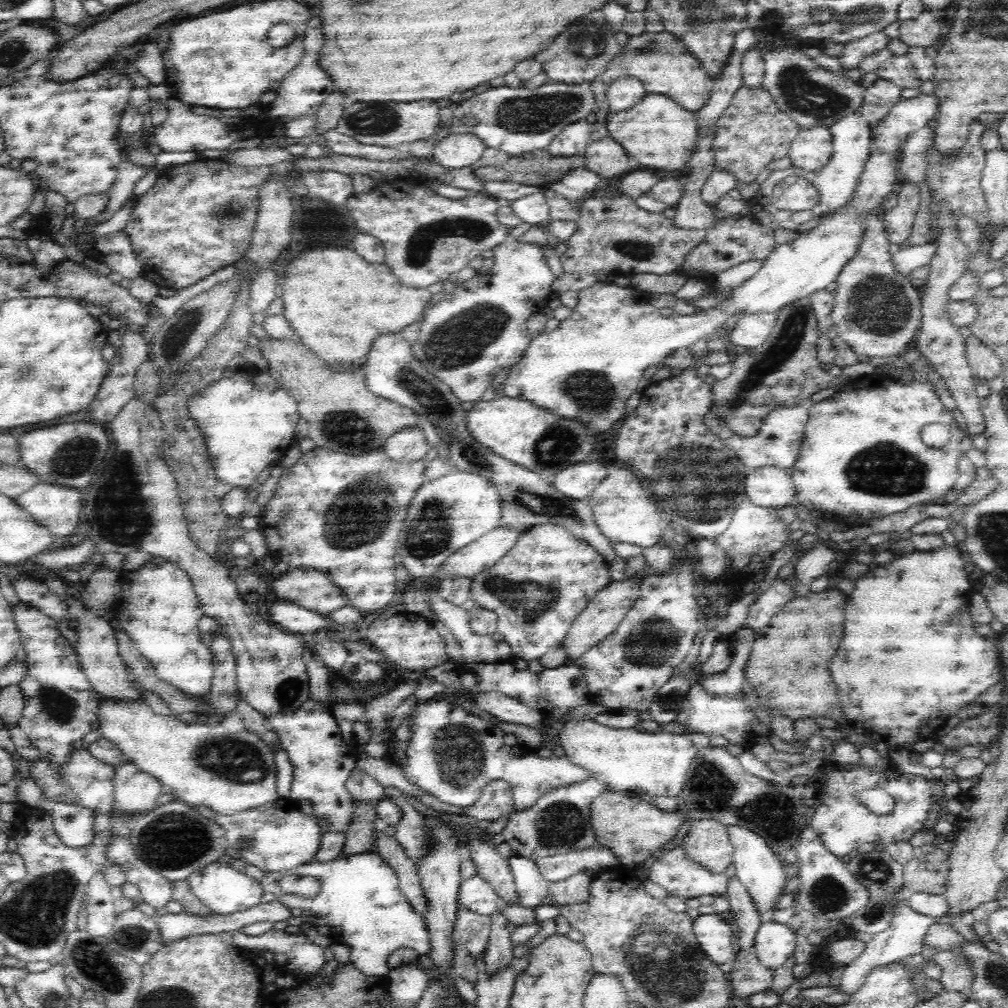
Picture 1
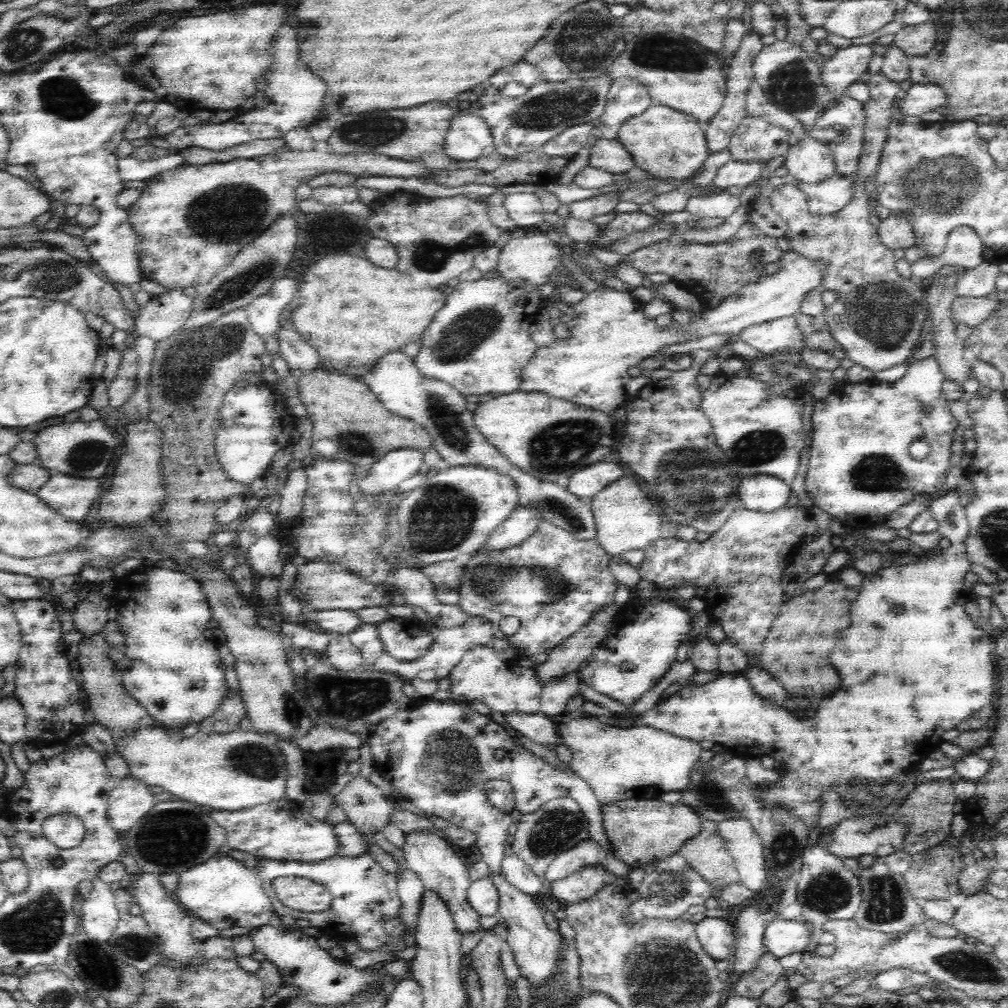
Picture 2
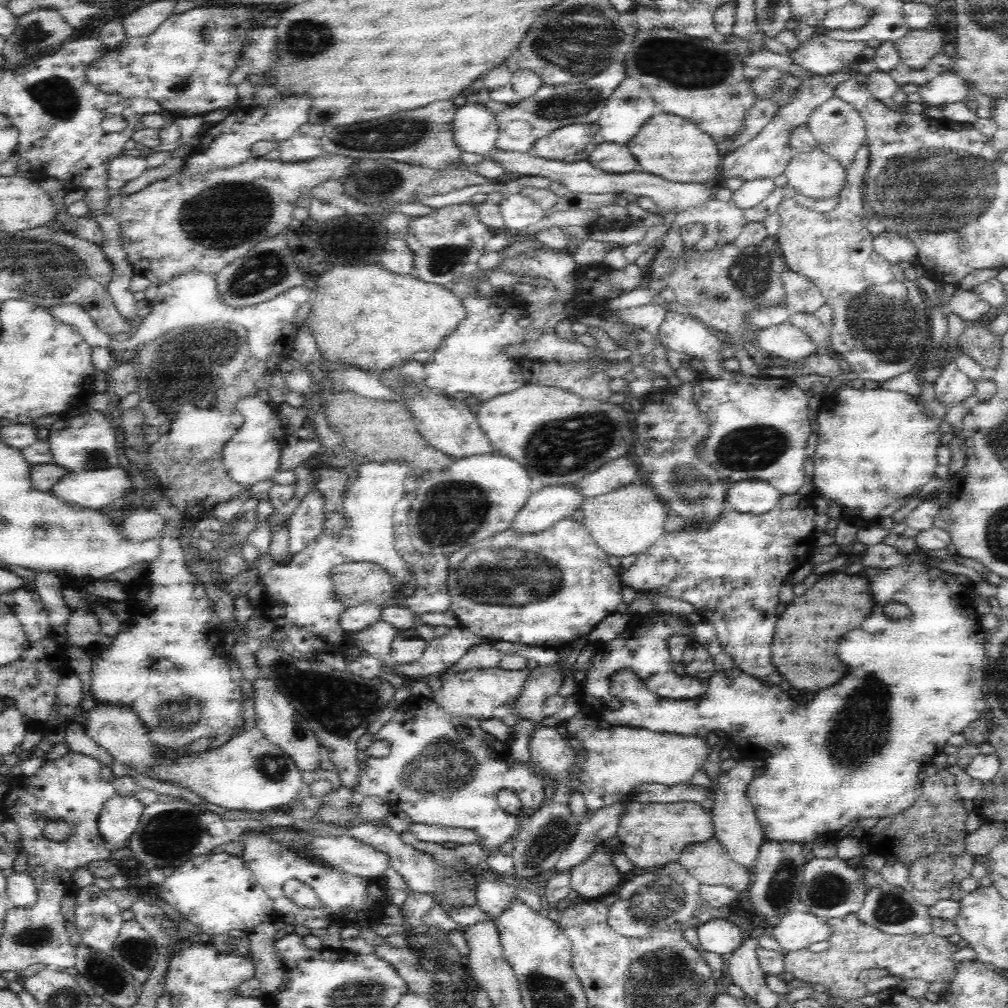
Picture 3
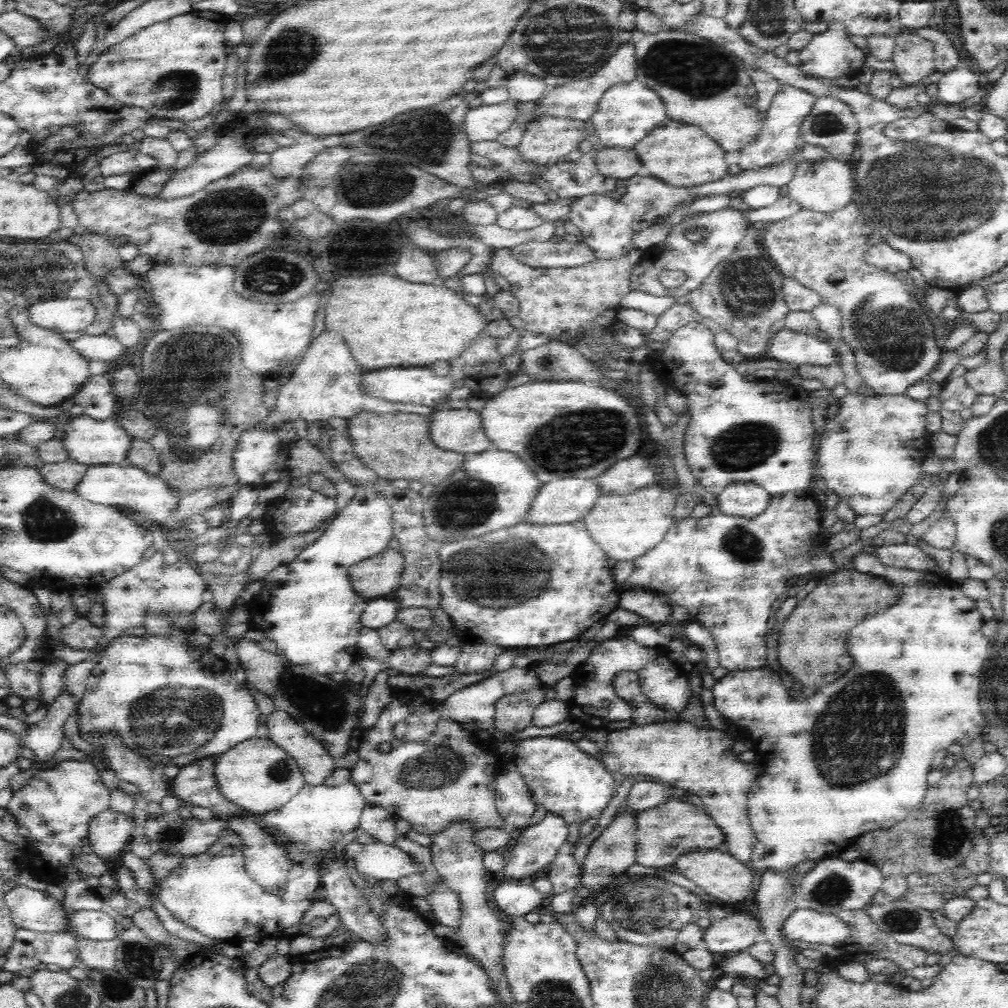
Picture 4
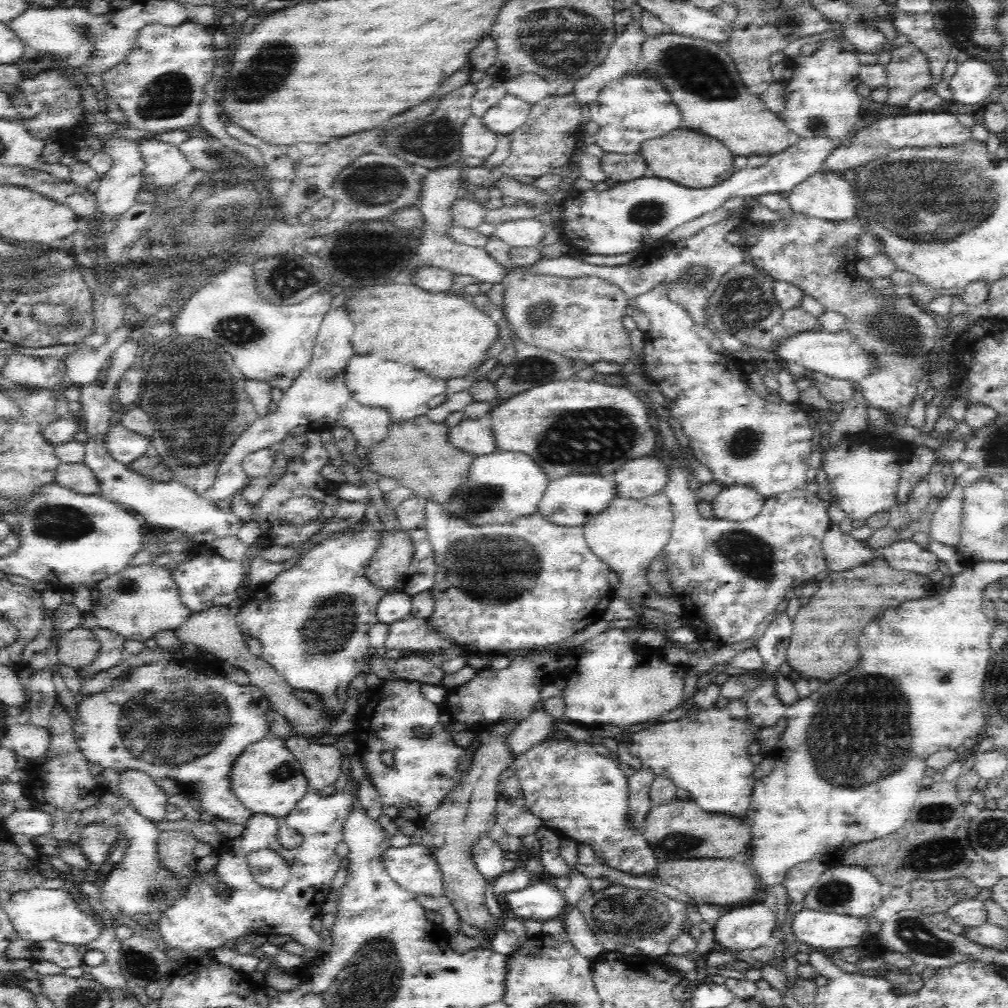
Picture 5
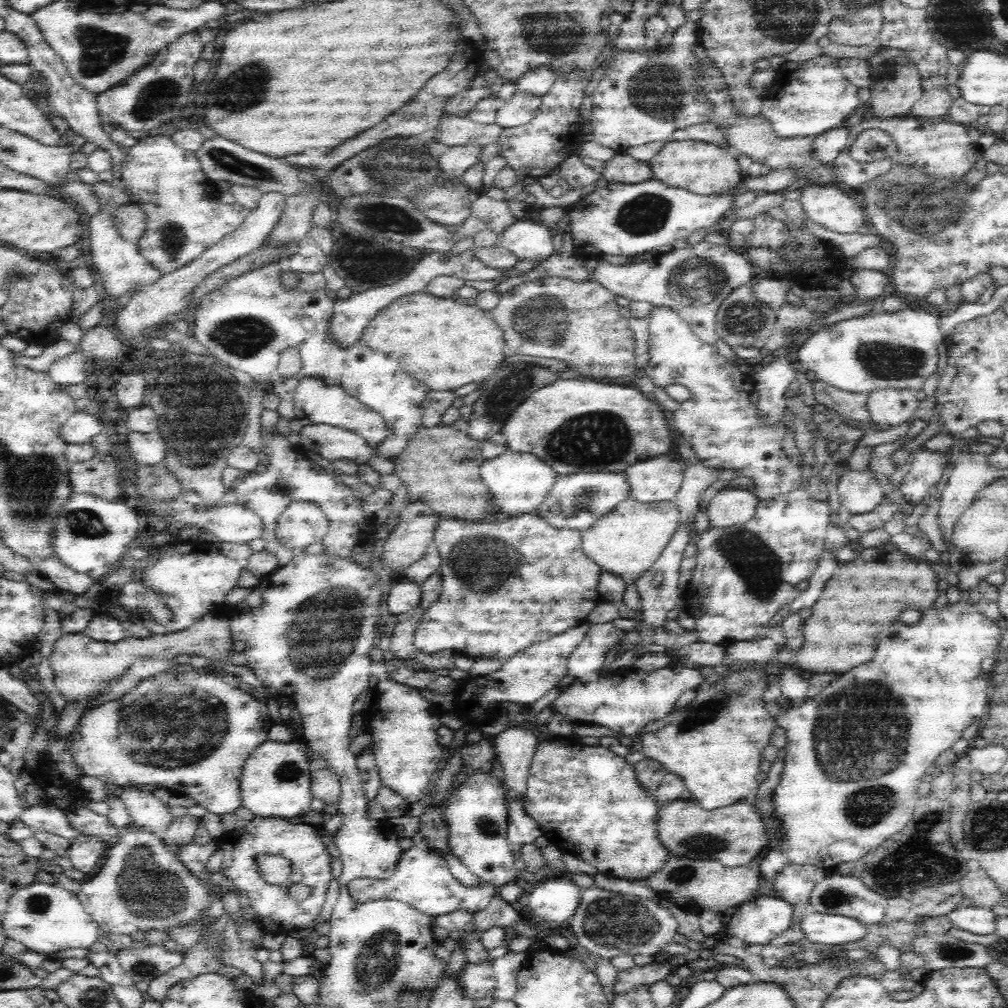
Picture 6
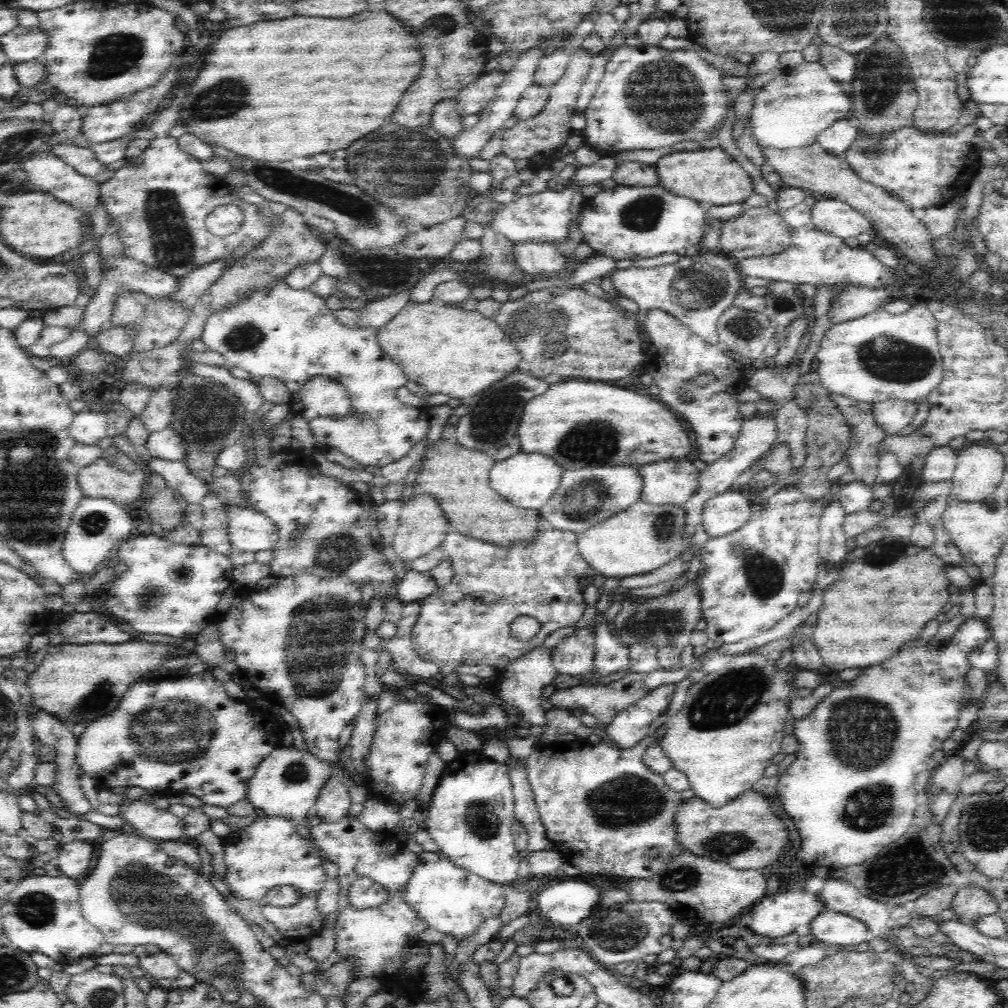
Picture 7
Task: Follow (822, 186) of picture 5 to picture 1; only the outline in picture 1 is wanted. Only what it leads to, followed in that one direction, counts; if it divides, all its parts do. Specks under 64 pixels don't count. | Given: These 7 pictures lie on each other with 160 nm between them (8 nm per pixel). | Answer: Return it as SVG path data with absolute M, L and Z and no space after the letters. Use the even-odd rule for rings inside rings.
M827 126L801 130L790 145L787 157L793 168L816 174L826 168L833 154L832 135Z

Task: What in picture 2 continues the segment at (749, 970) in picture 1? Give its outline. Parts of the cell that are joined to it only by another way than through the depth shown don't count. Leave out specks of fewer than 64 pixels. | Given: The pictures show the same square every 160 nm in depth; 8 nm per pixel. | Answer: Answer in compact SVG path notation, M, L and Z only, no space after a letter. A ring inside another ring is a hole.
M764 953L756 968L746 972L741 977L736 976L730 982L736 996L760 1000L760 996L774 986L780 979L788 976L789 972L781 965L780 959L770 953Z

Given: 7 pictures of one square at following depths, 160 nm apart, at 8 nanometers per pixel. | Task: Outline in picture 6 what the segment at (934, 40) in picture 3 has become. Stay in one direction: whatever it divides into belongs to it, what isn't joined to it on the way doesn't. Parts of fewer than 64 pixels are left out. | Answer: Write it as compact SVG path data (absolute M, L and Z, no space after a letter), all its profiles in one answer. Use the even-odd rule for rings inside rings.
M882 47L876 50L874 56L867 59L869 65L871 84L868 86L870 108L868 115L876 120L892 120L911 115L912 108L923 94L921 79L911 71L912 63L906 53L891 47Z

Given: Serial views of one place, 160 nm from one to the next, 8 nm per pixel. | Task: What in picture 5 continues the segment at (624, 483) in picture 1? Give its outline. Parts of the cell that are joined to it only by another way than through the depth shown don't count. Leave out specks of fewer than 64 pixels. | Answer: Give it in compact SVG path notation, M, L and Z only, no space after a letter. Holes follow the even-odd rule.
M662 492L637 501L617 496L606 510L594 516L581 528L588 549L618 576L620 586L616 592L617 597L630 605L638 604L663 613L672 612L681 616L680 601L666 601L653 592L647 582L647 568L657 557L662 556L670 540L673 523L672 503L666 493Z

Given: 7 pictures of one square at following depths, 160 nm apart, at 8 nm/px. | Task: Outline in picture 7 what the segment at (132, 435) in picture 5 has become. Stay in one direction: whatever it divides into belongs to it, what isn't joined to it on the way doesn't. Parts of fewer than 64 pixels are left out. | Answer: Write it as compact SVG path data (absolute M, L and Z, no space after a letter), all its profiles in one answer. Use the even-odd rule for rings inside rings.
M171 426L160 432L150 433L147 448L152 457L172 462L184 460L187 455L185 440Z

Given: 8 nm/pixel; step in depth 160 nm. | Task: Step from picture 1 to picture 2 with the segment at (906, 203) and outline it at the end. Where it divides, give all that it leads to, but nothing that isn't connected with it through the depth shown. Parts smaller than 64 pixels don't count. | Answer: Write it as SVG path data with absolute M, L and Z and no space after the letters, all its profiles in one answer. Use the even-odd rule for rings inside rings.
M891 214L879 226L878 236L882 244L890 251L906 250L916 244L916 235L910 221L904 215Z

